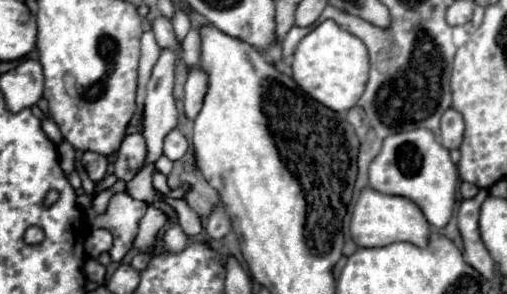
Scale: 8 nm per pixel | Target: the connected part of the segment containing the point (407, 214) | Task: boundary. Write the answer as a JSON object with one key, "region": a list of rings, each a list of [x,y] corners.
{"region":[[[365,187],[353,207],[349,231],[357,247],[385,247],[397,241],[409,241],[419,247],[425,247],[431,227],[427,219],[423,217],[421,209],[409,199],[395,197],[395,195],[383,195],[371,187]]]}

